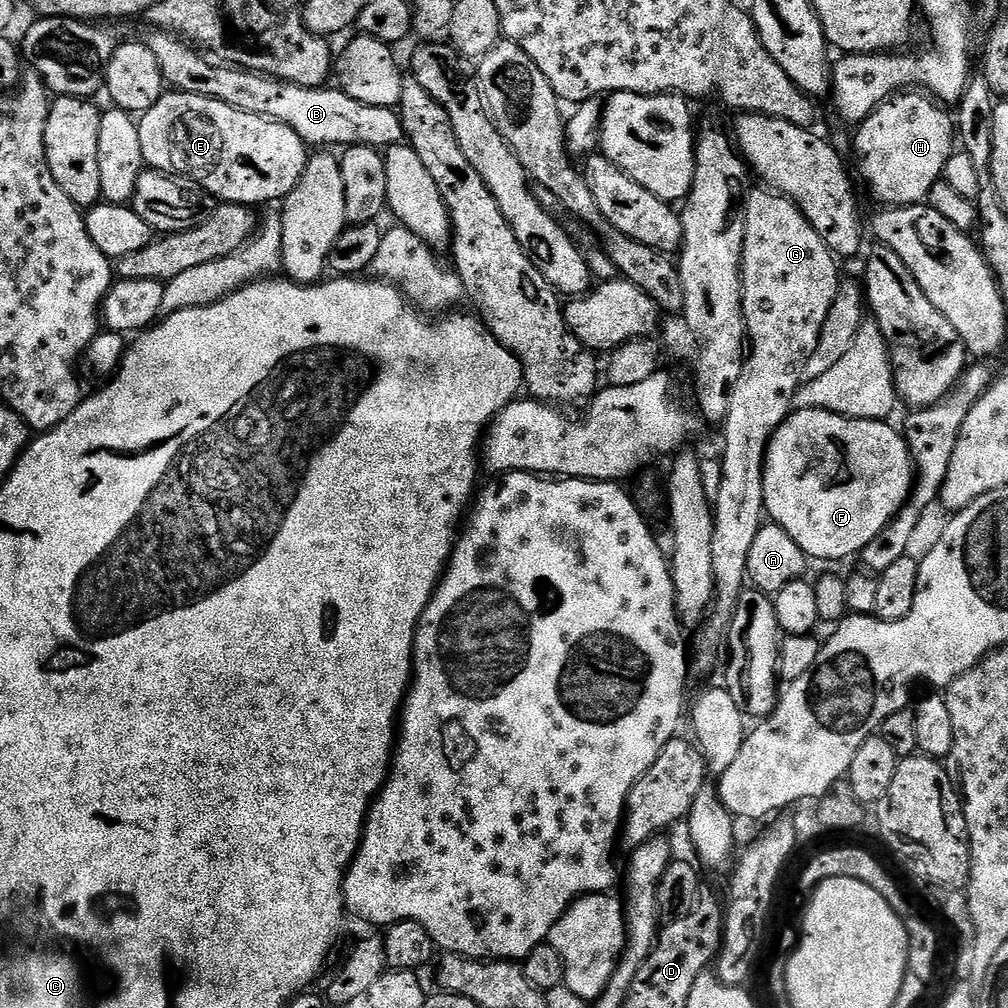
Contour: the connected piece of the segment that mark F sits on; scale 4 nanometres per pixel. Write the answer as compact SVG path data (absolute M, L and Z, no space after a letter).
M812 408L793 411L792 415L784 420L782 426L778 426L778 430L772 435L772 440L768 443L768 453L764 459L764 510L770 517L771 523L782 526L782 530L786 530L786 534L790 534L794 542L798 542L805 556L813 561L844 560L847 556L855 557L866 545L874 542L878 534L882 534L885 526L900 513L902 506L912 495L914 469L912 456L908 452L908 443L905 442L903 435L897 429L895 432L890 425L891 423L883 420L857 420L840 416L826 409Z

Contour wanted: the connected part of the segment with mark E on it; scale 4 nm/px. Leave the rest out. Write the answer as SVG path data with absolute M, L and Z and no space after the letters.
M175 90L165 91L164 95L158 98L158 102L154 106L150 106L150 110L142 113L138 123L140 125L140 137L142 138L142 154L144 155L145 165L149 169L175 174L180 178L187 178L191 183L207 190L211 196L215 196L217 201L226 204L257 206L256 204L268 204L271 200L276 200L276 202L283 201L284 197L289 196L294 190L294 186L298 186L298 182L304 173L304 167L308 165L309 149L306 147L304 140L298 138L298 134L290 126L279 124L277 120L269 120L266 116L246 114L226 102L215 100L214 98L206 98L198 94L178 92Z

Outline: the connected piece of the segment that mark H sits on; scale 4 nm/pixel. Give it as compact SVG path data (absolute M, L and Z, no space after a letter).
M904 90L899 94L887 99L883 104L879 104L865 120L860 121L856 136L856 156L860 159L860 176L868 183L868 188L872 191L872 196L884 206L903 206L906 204L919 204L927 201L930 190L940 181L944 174L944 167L949 158L951 158L954 149L958 144L958 133L954 127L954 120L951 115L943 112L945 109L931 95L925 94L920 90Z

